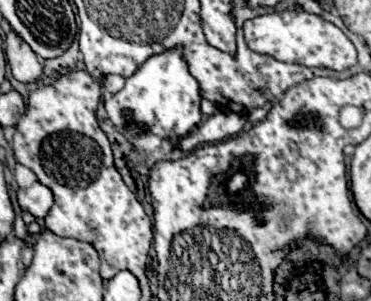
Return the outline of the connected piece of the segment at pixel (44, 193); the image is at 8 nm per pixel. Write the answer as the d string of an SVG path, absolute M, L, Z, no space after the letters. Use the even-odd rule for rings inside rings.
M35 182L29 188L17 190L17 202L23 212L33 214L35 218L45 218L53 206L53 192L41 182Z

